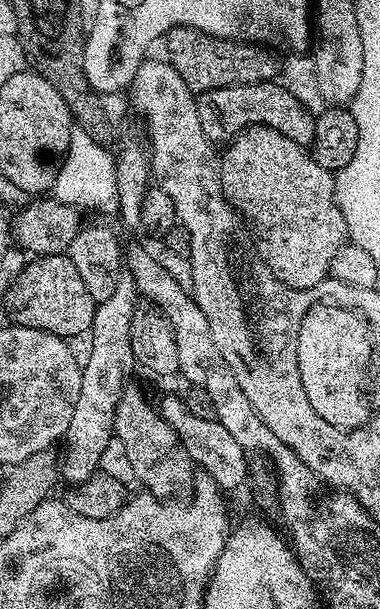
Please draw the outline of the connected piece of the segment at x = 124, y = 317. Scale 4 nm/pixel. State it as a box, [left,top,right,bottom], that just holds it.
[61,274,141,486]

